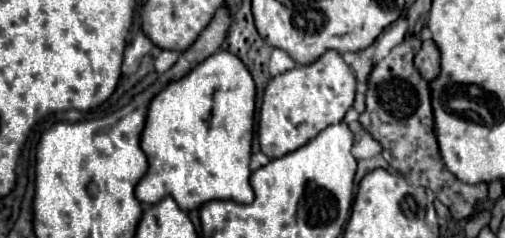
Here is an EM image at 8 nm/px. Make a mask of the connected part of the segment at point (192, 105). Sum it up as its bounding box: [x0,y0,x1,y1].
[134,51,256,211]

